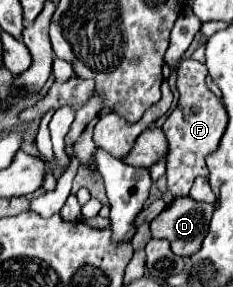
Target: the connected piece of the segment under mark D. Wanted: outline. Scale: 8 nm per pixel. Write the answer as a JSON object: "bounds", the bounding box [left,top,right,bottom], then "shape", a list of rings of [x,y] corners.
{"bounds":[152,196,214,258],"shape":[[[188,196],[174,198],[174,202],[152,220],[152,238],[168,240],[176,256],[190,258],[202,248],[202,240],[210,228],[212,212],[214,204],[196,202]]]}

